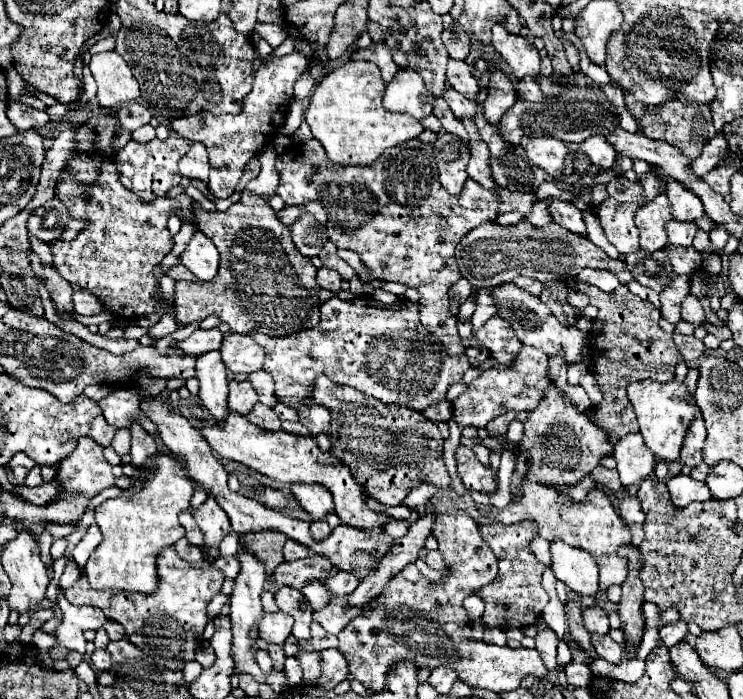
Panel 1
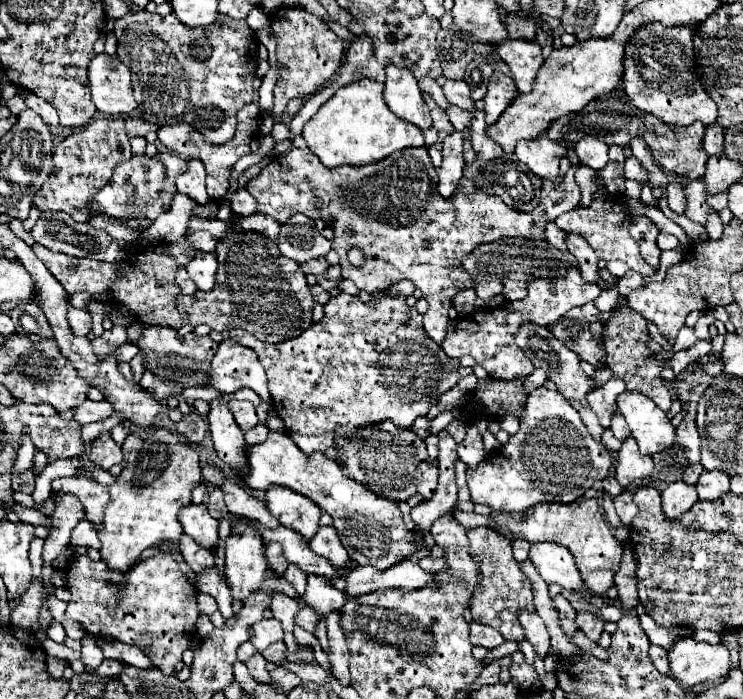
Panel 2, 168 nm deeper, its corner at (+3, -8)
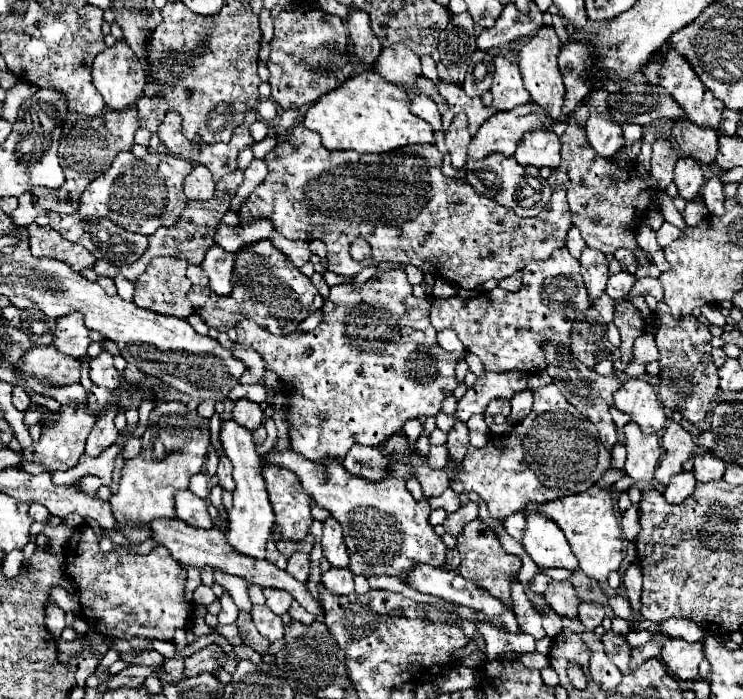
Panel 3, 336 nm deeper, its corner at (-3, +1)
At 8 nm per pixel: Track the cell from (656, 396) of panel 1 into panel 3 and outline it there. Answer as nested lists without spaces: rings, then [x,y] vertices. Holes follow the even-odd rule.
[[[630,378],[614,394],[614,406],[632,416],[632,420],[646,432],[656,434],[664,428],[666,416],[654,388],[642,378]]]

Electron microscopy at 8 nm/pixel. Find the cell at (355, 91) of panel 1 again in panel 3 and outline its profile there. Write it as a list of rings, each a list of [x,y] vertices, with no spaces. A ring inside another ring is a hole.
[[[374,70],[360,72],[338,90],[324,94],[308,108],[302,124],[320,134],[328,150],[388,152],[408,144],[434,144],[432,128],[410,112],[410,98],[404,88],[384,80]]]

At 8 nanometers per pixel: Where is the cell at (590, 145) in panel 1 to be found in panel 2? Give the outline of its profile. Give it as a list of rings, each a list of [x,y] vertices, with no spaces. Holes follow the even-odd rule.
[[[586,137],[574,145],[574,151],[580,157],[582,165],[588,165],[592,169],[602,169],[608,163],[608,145],[602,143],[600,139]]]

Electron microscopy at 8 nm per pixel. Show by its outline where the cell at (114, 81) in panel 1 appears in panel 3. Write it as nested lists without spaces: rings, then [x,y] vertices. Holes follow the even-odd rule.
[[[120,40],[112,48],[106,48],[102,54],[96,56],[94,66],[92,66],[92,82],[94,82],[96,90],[102,94],[108,108],[124,110],[142,96],[142,90],[146,84],[146,74],[142,70],[140,60],[132,52],[132,48]]]

